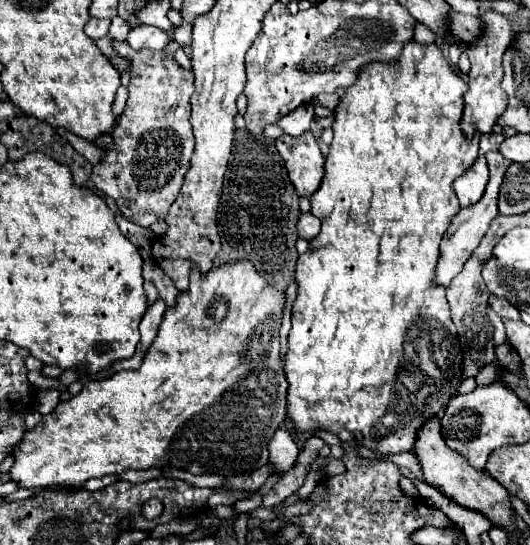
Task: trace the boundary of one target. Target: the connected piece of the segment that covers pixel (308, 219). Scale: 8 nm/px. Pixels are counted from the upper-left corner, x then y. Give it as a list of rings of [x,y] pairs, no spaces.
[[[302,213],[298,219],[298,235],[306,241],[312,241],[320,231],[320,221],[312,213]]]

